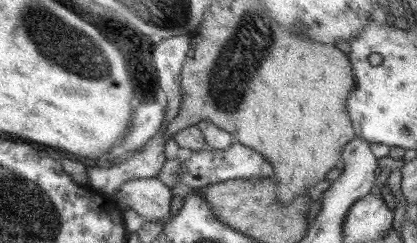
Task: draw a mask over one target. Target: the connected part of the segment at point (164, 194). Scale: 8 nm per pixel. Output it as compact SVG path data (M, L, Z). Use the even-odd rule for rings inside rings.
M136 178L124 182L118 191L108 196L121 210L135 211L144 216L148 225L164 227L170 221L171 189L158 178Z

